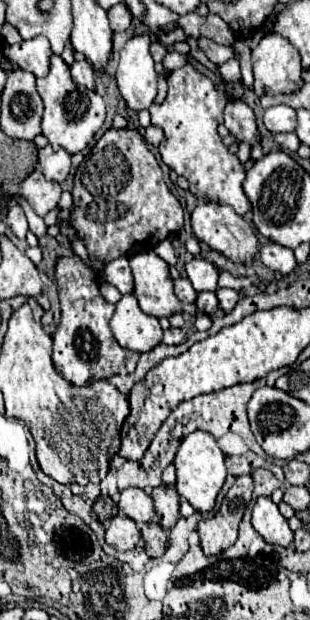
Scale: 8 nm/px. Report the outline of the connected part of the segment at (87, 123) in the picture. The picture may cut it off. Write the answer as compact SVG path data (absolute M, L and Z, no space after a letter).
M51 55L49 59L49 73L41 79L37 79L37 91L45 103L45 115L43 115L43 135L49 139L53 149L67 149L71 155L83 151L95 137L95 133L101 129L105 121L105 101L99 93L89 91L85 87L79 87L71 81L69 65L59 57Z

